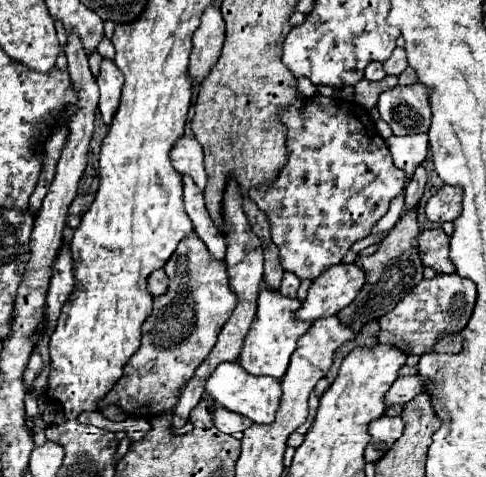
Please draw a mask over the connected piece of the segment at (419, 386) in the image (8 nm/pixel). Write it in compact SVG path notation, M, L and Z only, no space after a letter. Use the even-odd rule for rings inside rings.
M401 376L393 382L393 386L389 388L389 392L385 394L385 404L393 406L393 404L405 404L409 400L413 400L419 392L423 392L423 384L425 378L421 376Z

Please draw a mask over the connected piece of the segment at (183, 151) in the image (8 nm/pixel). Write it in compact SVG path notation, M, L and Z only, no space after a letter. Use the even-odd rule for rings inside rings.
M183 136L171 150L171 164L181 176L191 176L193 182L205 190L207 174L203 170L203 148L195 138Z

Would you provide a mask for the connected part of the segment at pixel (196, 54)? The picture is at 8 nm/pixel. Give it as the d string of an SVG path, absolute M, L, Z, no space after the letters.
M209 4L201 16L201 24L193 34L193 54L191 54L191 78L201 82L207 76L209 66L215 64L225 40L225 20L215 4Z

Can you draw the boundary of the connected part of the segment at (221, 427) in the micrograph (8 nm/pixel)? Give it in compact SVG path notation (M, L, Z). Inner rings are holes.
M217 406L213 410L213 424L223 434L235 434L235 432L243 432L245 428L249 428L251 420L247 420L245 416L239 416L235 412L229 412L229 410Z

